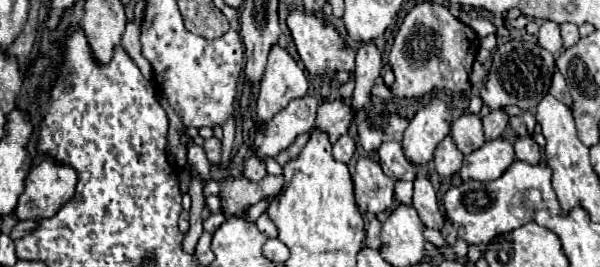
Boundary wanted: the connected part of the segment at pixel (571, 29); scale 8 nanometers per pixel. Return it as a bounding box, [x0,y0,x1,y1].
[560,24,580,48]

